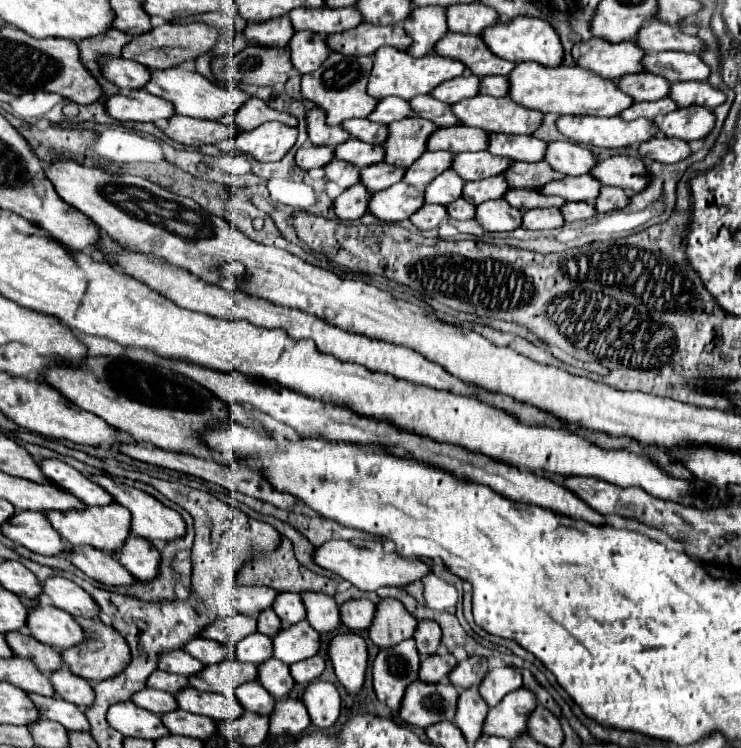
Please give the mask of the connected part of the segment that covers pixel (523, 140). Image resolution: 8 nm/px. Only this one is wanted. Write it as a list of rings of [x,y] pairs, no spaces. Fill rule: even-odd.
[[[492,134],[488,152],[496,156],[506,156],[518,162],[540,162],[544,160],[548,144],[536,136],[508,136]]]

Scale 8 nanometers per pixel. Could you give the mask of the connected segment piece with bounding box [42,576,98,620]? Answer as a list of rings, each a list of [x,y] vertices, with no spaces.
[[[56,576],[56,578],[48,578],[42,586],[44,586],[44,594],[52,600],[56,608],[62,608],[72,616],[82,616],[92,620],[98,618],[98,608],[92,596],[72,580]]]

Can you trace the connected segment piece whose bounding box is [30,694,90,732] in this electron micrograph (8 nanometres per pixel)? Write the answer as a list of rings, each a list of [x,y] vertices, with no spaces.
[[[30,694],[30,696],[36,708],[40,708],[44,718],[60,722],[70,732],[90,732],[90,722],[86,720],[84,712],[76,704],[70,704],[56,696],[54,698],[44,698],[36,694]]]

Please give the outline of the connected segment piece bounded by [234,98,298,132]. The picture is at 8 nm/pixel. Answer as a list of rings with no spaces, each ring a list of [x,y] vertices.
[[[258,98],[248,100],[248,104],[244,104],[244,108],[240,108],[240,112],[236,112],[234,120],[236,120],[236,126],[240,130],[244,130],[244,132],[248,132],[252,128],[258,128],[260,124],[272,122],[272,120],[284,122],[288,126],[298,126],[298,120],[292,114],[288,114],[284,110],[274,110],[274,108],[270,108],[266,102],[258,100]]]

